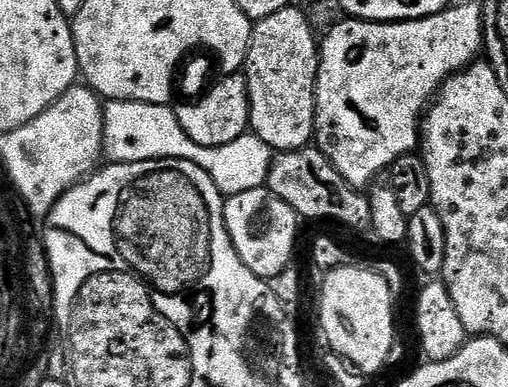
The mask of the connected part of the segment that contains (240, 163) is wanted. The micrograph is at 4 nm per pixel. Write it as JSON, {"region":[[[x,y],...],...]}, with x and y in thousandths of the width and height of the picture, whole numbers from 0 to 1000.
{"region":[[[211,261],[205,271],[203,295],[203,372],[199,377],[203,401],[220,419],[285,419],[291,411],[346,408],[374,413],[388,424],[423,470],[435,504],[457,509],[469,496],[514,488],[528,457],[528,429],[535,411],[535,390],[502,346],[490,341],[478,346],[469,362],[455,364],[443,377],[429,382],[406,382],[402,375],[386,372],[358,341],[358,326],[350,320],[344,282],[333,271],[280,269],[260,261]]]}

